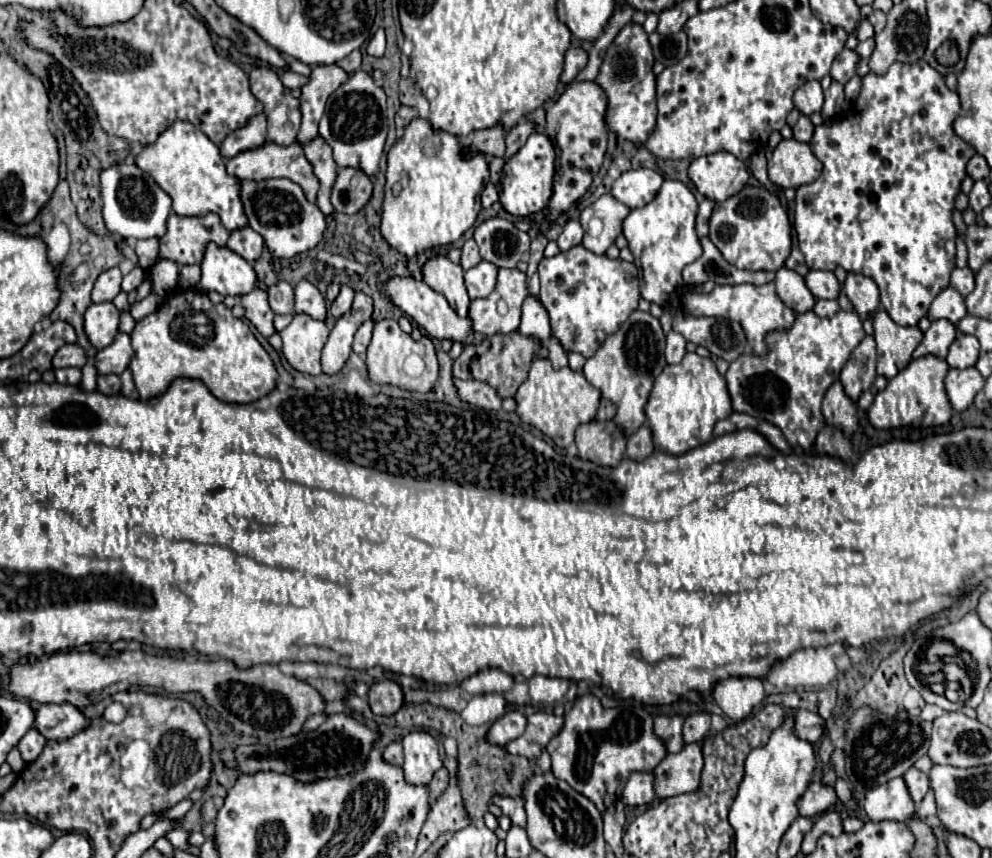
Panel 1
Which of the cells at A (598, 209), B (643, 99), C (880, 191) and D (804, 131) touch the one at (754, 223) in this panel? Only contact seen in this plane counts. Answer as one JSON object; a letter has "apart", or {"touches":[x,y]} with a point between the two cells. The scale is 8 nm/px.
{"A":"apart","B":"apart","C":{"touches":[792,227]},"D":"apart"}

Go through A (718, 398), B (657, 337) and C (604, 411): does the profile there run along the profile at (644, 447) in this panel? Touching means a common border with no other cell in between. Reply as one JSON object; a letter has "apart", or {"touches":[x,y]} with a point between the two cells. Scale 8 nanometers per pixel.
{"A":{"touches":[652,436]},"B":{"touches":[636,430]},"C":"apart"}

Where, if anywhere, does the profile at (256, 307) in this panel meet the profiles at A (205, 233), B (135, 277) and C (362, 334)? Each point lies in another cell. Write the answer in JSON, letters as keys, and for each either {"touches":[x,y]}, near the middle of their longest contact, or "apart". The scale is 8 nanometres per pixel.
{"A":"apart","B":"apart","C":"apart"}

